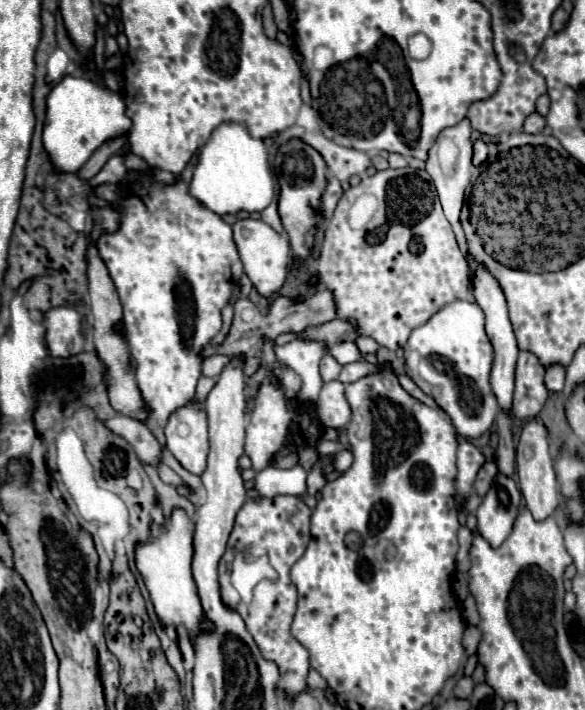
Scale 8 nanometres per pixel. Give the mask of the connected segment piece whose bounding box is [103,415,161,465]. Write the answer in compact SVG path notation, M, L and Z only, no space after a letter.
M115 415L111 419L105 419L103 423L115 435L123 437L135 449L141 461L155 465L161 459L161 447L157 439L147 431L147 427L141 421L131 419L129 415Z

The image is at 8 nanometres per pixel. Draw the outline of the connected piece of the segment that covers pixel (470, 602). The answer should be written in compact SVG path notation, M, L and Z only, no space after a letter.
M469 595L465 601L463 601L463 611L461 611L463 619L469 623L469 625L477 625L479 623L479 613L477 613L477 607L475 607L475 599Z

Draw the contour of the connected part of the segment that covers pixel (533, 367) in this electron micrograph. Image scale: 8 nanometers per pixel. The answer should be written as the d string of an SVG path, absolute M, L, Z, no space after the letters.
M521 351L515 367L515 395L513 415L519 419L533 419L539 415L549 395L545 383L545 367L533 353Z

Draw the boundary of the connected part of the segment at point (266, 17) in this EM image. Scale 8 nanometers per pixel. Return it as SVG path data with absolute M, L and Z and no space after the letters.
M267 5L265 11L263 11L263 29L265 29L265 33L267 33L269 39L275 39L275 35L277 35L277 25L275 25L275 21L273 21L273 13L271 13L271 7L269 7L269 5Z

